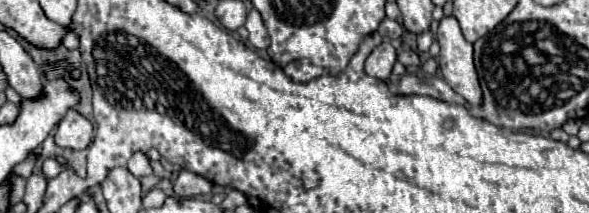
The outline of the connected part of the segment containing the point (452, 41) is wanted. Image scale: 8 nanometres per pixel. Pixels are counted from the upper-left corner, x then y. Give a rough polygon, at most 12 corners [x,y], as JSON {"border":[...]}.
{"border":[[454,16],[440,20],[436,38],[444,80],[472,106],[482,90],[472,44]]}

